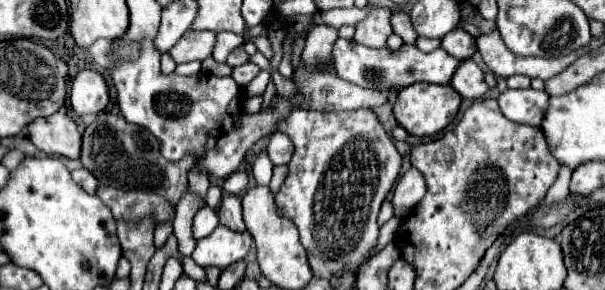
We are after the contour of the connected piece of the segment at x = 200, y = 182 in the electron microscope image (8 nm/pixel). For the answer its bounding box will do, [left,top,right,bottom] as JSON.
[188,168,211,196]

